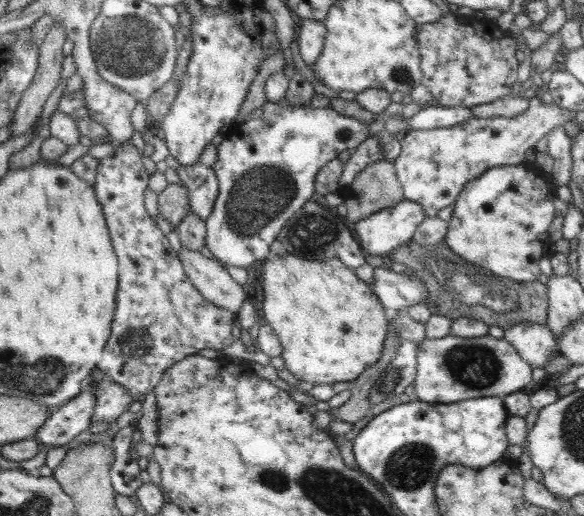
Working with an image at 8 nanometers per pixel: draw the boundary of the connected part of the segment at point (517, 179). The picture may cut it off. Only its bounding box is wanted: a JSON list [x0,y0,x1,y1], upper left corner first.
[443,163,556,282]

